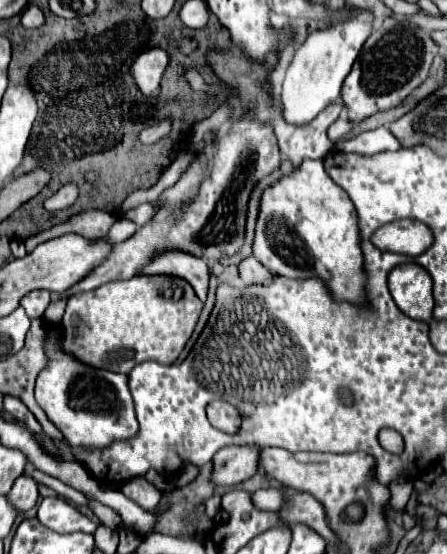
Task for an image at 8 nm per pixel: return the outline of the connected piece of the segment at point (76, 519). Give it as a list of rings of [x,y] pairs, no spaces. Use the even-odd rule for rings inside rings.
[[[46,497],[42,499],[38,507],[38,519],[46,527],[58,531],[58,533],[70,533],[70,531],[82,531],[82,533],[94,533],[96,521],[78,509],[74,509],[68,501],[62,497]]]

